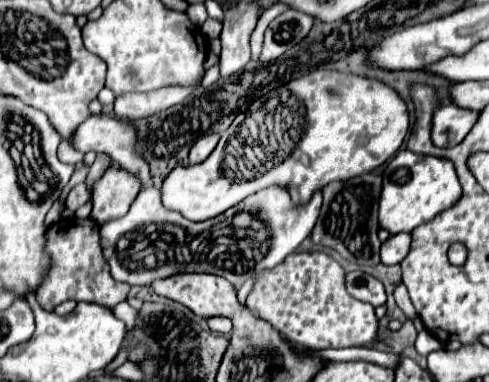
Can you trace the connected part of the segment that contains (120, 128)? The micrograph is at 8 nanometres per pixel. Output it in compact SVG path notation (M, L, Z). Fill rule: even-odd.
M91 115L77 131L75 131L75 139L73 139L73 147L81 153L87 151L95 151L95 153L105 153L109 155L115 163L127 167L129 171L135 171L135 175L141 175L141 183L143 187L153 185L151 177L149 177L149 163L135 151L137 145L137 127L131 121L123 121L117 117L109 117L109 115Z

